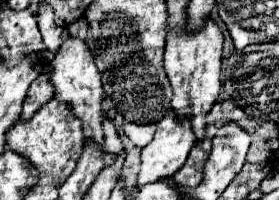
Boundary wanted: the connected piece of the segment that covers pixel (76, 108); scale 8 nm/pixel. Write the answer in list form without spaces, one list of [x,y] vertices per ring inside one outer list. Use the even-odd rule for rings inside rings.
[[[68,37],[60,49],[56,51],[54,59],[50,61],[50,81],[56,87],[56,99],[62,103],[68,103],[72,107],[72,113],[82,121],[82,129],[86,139],[94,139],[102,143],[102,107],[100,99],[104,97],[102,81],[100,81],[100,71],[94,63],[94,57],[88,49],[88,45],[80,37]]]

